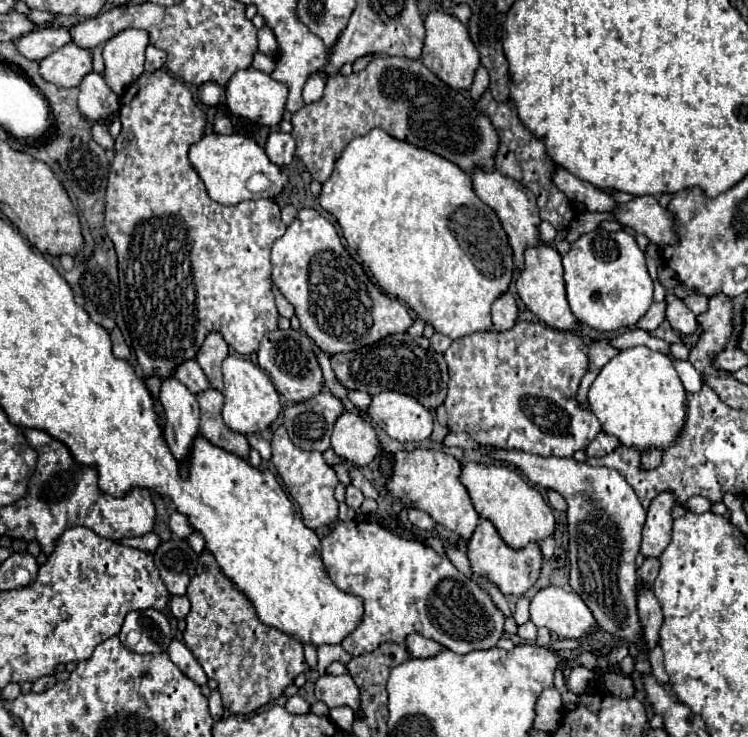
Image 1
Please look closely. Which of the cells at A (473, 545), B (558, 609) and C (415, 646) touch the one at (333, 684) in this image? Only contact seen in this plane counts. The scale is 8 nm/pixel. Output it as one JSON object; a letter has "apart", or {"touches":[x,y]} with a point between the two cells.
{"A":"apart","B":"apart","C":"apart"}

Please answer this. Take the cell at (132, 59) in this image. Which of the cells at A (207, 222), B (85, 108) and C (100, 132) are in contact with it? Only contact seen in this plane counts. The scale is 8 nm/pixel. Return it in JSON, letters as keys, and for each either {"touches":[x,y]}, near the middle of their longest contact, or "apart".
{"A":{"touches":[132,84]},"B":{"touches":[109,86]},"C":"apart"}

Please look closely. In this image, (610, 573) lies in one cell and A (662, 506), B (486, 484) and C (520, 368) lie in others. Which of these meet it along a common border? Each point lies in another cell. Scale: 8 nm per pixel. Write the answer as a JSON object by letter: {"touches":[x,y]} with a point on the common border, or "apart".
{"A":{"touches":[642,530]},"B":{"touches":[521,473]},"C":{"touches":[533,453]}}

